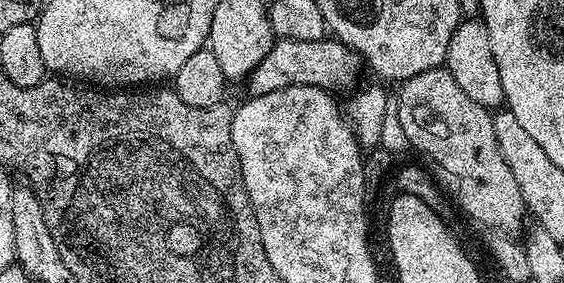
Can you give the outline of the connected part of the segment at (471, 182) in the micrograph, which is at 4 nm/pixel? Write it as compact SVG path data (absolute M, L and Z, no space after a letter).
M444 66L415 74L398 88L401 89L397 92L397 102L395 98L395 111L408 143L423 155L437 160L447 175L461 180L466 214L490 226L496 225L497 220L509 220L514 226L520 225L525 203L515 176L507 162L503 162L503 154L499 154L490 109L471 102Z

